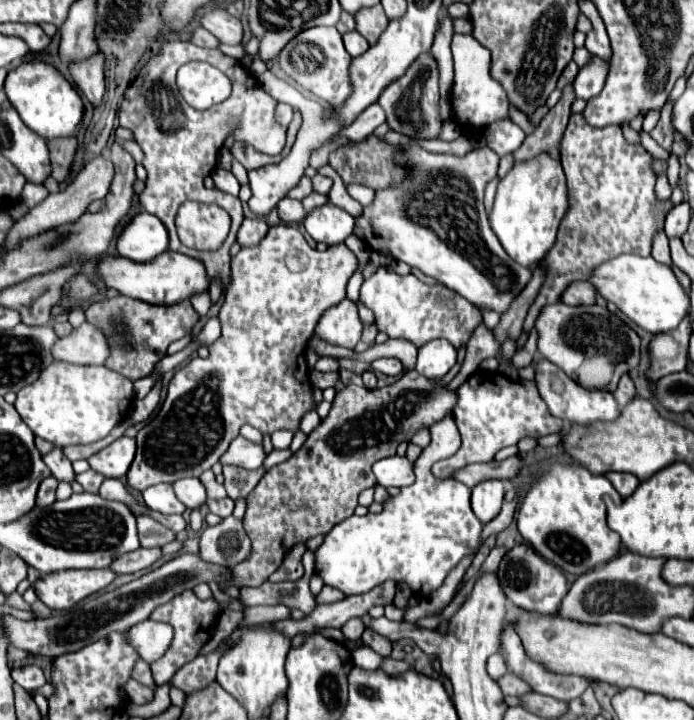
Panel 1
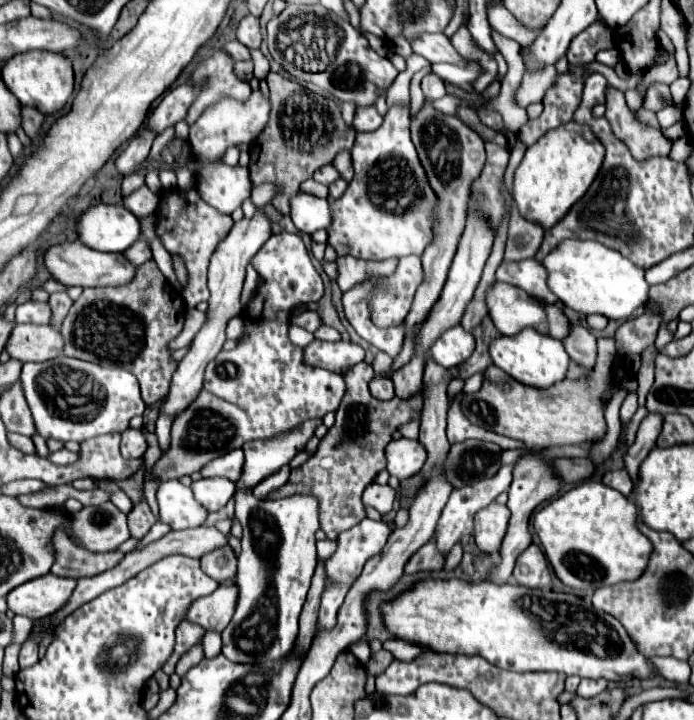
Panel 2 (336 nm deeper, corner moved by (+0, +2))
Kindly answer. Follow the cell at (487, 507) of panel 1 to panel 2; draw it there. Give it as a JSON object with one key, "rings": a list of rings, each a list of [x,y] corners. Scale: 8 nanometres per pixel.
{"rings":[[[491,503],[491,507],[485,507],[475,515],[475,541],[483,553],[487,555],[499,553],[501,541],[507,533],[509,515],[511,513],[507,505],[497,503]]]}

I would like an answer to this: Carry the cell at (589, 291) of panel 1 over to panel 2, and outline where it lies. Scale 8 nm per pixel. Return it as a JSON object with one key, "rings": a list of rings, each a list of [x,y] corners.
{"rings":[[[503,259],[501,265],[497,267],[497,279],[523,289],[527,295],[531,295],[543,303],[555,303],[555,295],[551,295],[547,283],[545,283],[547,271],[535,259],[523,259],[523,261],[505,261]]]}

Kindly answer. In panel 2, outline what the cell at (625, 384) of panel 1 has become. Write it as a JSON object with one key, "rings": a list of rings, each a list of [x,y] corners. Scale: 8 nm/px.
{"rings":[[[571,325],[567,339],[563,339],[563,345],[569,353],[569,357],[585,367],[593,367],[595,365],[595,357],[597,357],[597,337],[581,327],[581,325]]]}

